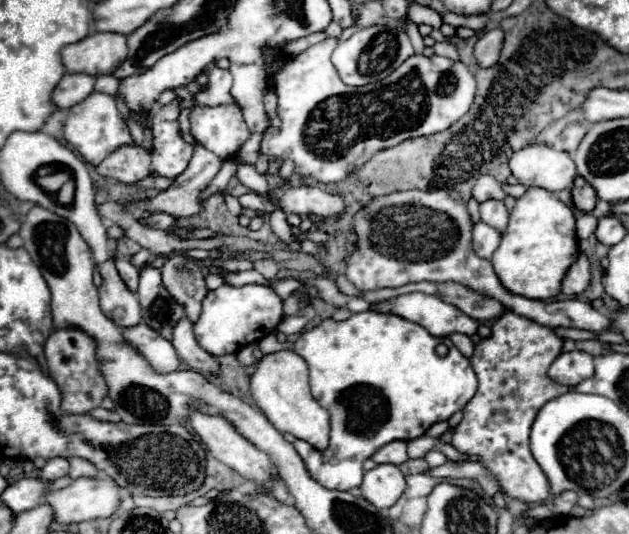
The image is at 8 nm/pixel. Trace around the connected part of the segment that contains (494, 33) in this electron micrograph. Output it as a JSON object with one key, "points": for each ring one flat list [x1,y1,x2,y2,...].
{"points":[[492,27,484,33,480,33,476,45,474,45,474,57,480,67,490,67,498,61,502,51,502,29]]}

